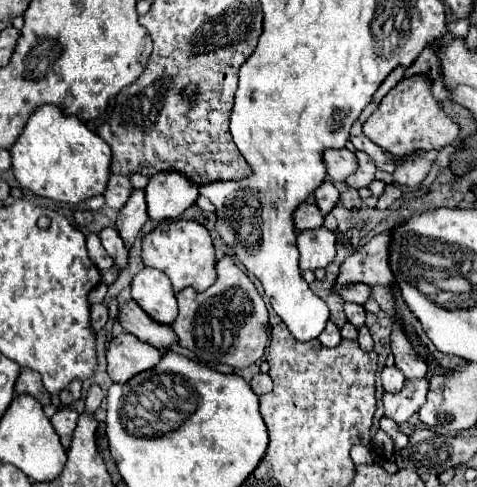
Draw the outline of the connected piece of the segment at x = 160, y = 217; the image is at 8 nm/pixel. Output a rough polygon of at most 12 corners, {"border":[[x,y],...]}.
{"border":[[157,174],[145,188],[153,222],[179,218],[199,192],[181,174]]}

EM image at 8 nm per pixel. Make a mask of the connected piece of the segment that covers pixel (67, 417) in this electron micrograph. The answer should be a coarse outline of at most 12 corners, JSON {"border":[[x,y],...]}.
{"border":[[61,408],[51,418],[61,444],[71,446],[71,434],[77,426],[73,408]]}

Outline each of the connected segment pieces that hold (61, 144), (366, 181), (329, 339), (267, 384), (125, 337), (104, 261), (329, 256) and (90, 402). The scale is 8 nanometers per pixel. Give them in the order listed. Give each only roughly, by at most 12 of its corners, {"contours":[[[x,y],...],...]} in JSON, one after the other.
{"contours":[[[55,106],[9,150],[21,188],[79,204],[105,192],[111,148]],[[357,152],[359,168],[345,180],[351,188],[373,182],[377,168],[369,154]],[[327,324],[319,340],[323,346],[339,346],[339,328]],[[255,374],[251,388],[257,396],[271,392],[269,374]],[[129,332],[111,340],[107,374],[125,384],[163,354]],[[97,234],[87,236],[87,252],[99,270],[113,266]],[[325,226],[297,234],[301,270],[327,268],[335,236]],[[97,384],[88,391],[85,411],[93,414],[100,407],[104,391]]]}

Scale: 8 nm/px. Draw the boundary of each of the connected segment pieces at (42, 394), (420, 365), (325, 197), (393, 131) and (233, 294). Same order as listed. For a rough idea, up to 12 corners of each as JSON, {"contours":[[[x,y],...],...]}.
{"contours":[[[21,368],[15,394],[35,394],[47,406],[49,392],[35,370]],[[399,316],[391,332],[395,366],[405,378],[421,378],[427,364],[403,334]],[[331,180],[319,184],[315,202],[324,215],[337,204],[340,193]],[[403,78],[363,124],[393,156],[441,150],[459,126],[427,78]],[[231,256],[205,292],[177,294],[171,328],[201,362],[247,368],[267,306]]]}

